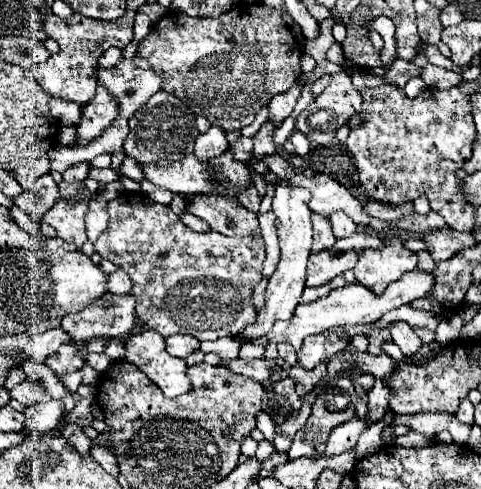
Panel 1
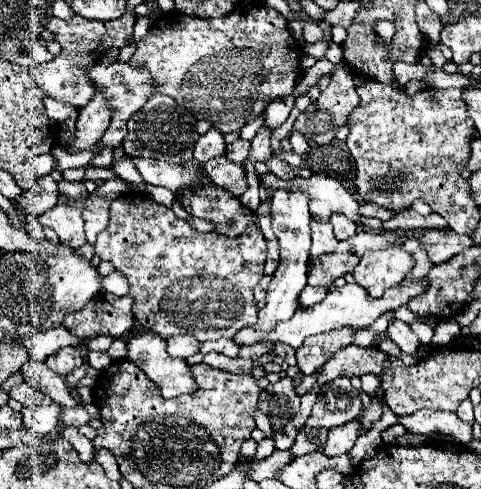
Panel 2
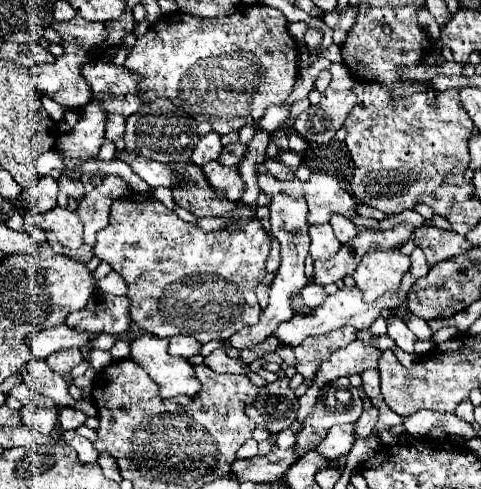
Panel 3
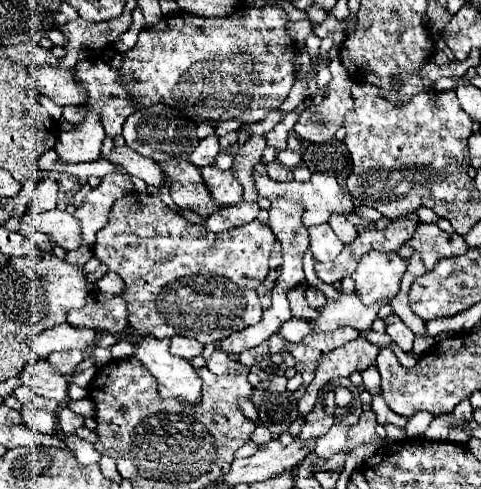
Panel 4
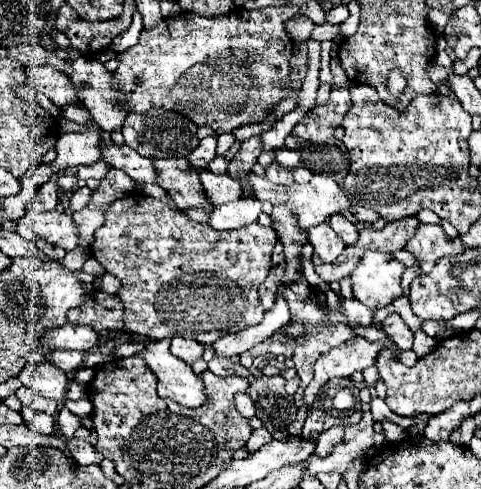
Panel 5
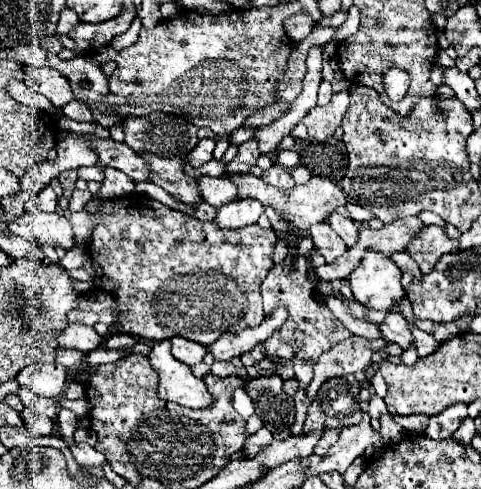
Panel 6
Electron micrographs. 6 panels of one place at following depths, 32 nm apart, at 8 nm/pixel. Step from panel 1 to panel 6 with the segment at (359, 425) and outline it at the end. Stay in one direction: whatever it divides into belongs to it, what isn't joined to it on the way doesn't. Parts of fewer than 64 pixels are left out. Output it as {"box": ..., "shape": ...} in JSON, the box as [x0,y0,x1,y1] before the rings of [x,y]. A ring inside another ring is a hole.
{"box":[314,430,338,456],"shape":[[[330,430],[330,434],[326,434],[326,438],[322,438],[318,444],[316,444],[316,448],[314,448],[314,454],[318,454],[318,456],[324,456],[326,452],[328,452],[328,448],[334,444],[338,440],[338,434],[332,434],[332,430]]]}

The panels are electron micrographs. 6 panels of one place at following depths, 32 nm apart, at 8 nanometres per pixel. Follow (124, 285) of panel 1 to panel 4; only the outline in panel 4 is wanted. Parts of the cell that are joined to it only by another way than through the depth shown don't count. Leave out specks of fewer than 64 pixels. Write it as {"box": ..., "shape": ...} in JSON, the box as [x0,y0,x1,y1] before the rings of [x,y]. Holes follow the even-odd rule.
{"box":[96,272,124,296],"shape":[[[108,272],[102,280],[96,282],[96,286],[100,292],[106,292],[106,294],[118,294],[120,296],[124,292],[124,282],[114,272]]]}

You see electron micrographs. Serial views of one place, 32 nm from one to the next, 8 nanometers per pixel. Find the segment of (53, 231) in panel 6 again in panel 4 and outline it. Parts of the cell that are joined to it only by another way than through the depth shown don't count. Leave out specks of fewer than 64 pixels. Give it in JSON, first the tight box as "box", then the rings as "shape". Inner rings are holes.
{"box":[22,210,80,250],"shape":[[[50,210],[42,214],[26,212],[22,224],[28,224],[30,228],[44,232],[54,244],[62,246],[64,250],[80,248],[80,224],[66,210]]]}

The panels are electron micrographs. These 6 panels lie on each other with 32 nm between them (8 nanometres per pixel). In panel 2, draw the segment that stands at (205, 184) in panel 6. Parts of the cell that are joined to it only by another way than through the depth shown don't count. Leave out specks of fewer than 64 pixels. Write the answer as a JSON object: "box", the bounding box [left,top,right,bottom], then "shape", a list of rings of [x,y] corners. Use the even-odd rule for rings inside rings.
{"box":[204,156,246,198],"shape":[[[224,156],[216,160],[208,160],[208,164],[204,164],[204,172],[212,184],[216,184],[218,188],[224,188],[232,198],[240,198],[242,192],[246,190],[242,164],[226,162]]]}

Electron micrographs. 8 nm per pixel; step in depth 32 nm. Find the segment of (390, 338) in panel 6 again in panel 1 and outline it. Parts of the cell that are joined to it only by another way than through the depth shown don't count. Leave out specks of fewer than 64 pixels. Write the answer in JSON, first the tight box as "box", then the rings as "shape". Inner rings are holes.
{"box":[388,322,422,356],"shape":[[[392,322],[388,326],[388,330],[390,330],[390,336],[392,336],[392,342],[398,344],[398,348],[406,356],[412,356],[412,354],[416,354],[422,348],[420,338],[416,336],[416,332],[412,330],[410,324],[406,324],[406,322]]]}

